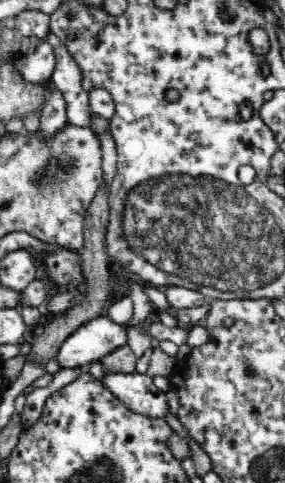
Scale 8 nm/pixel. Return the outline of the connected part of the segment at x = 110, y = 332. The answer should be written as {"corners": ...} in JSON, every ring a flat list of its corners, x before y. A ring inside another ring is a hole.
{"corners":[[108,315,97,316,80,325,60,344,54,359,59,368,89,364,127,343,126,327,114,323]]}

